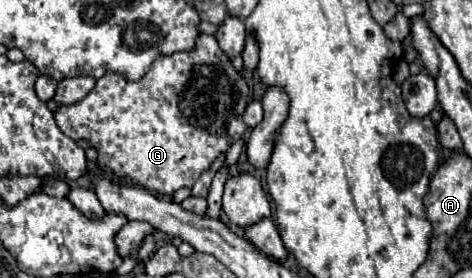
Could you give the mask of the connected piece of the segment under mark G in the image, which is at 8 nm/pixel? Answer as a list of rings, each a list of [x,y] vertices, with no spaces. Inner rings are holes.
[[[201,34],[193,52],[159,56],[139,82],[129,82],[119,74],[105,74],[83,100],[59,106],[53,116],[65,136],[73,140],[83,138],[97,150],[97,166],[101,170],[117,178],[131,178],[135,184],[161,196],[171,196],[179,188],[191,188],[195,180],[211,168],[213,160],[245,134],[247,128],[241,120],[241,112],[247,100],[249,88],[243,76],[233,68],[225,52],[221,52],[215,36]]]

